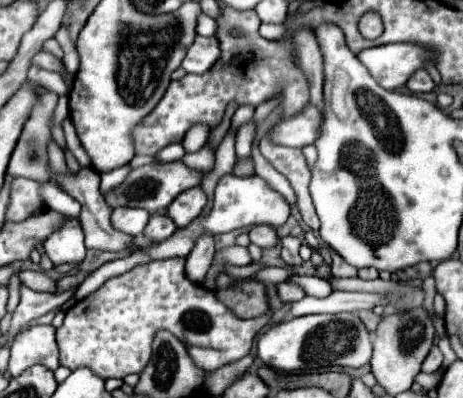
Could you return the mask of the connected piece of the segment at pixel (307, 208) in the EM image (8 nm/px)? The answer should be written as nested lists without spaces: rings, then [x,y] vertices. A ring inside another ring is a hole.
[[[268,136],[262,138],[262,148],[260,148],[262,156],[280,172],[288,178],[288,182],[292,184],[294,192],[296,192],[296,204],[300,208],[302,220],[312,228],[318,230],[320,228],[320,220],[316,216],[314,204],[312,204],[312,196],[310,196],[310,168],[304,160],[302,150],[298,148],[286,148],[286,146],[276,146],[270,142]]]

